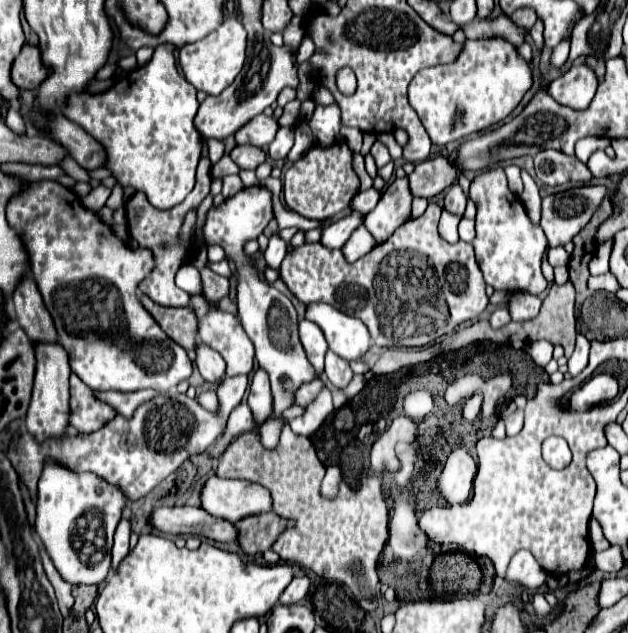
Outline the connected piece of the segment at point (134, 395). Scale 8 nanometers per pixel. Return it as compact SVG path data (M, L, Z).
M108 390L108 392L96 392L96 396L104 402L108 402L118 414L122 414L124 418L132 416L134 410L144 404L144 402L150 402L152 398L156 398L156 394L162 394L162 392L156 392L156 390L138 390L138 392L130 392L130 394L124 394L124 392L114 392L114 390Z

